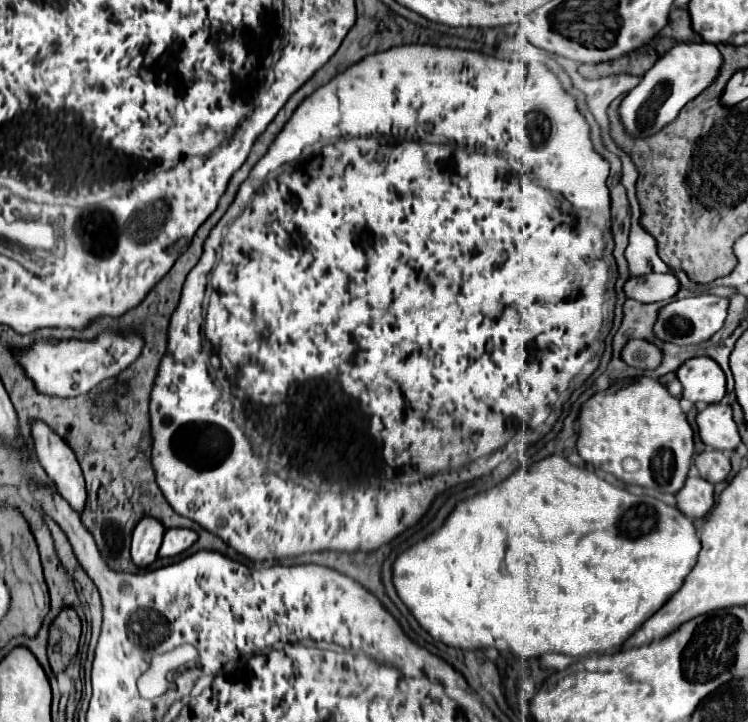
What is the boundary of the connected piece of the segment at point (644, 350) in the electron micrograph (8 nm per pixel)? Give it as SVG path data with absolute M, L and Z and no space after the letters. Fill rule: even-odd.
M631 339L623 347L621 359L635 369L655 369L661 363L661 351L653 343Z

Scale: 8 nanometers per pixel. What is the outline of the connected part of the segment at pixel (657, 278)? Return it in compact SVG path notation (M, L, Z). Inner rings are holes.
M667 273L667 275L647 275L647 277L629 277L623 285L623 291L629 299L643 301L643 303L655 303L655 301L669 301L679 289L679 281Z

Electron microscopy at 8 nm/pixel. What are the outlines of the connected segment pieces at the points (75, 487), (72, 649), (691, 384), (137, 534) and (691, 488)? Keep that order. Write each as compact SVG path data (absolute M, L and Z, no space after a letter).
M33 423L33 443L35 455L53 481L55 491L81 515L87 503L87 491L75 453L45 423Z
M63 609L49 629L49 663L55 675L65 671L77 655L81 621L73 609Z
M695 357L685 361L677 377L683 385L683 397L691 403L717 403L725 395L725 375L711 357Z
M143 517L137 523L133 531L133 541L131 541L131 559L137 567L145 569L157 559L163 533L165 533L165 527L153 517Z
M689 477L683 489L675 495L677 509L689 519L699 519L713 507L713 485L701 477Z

